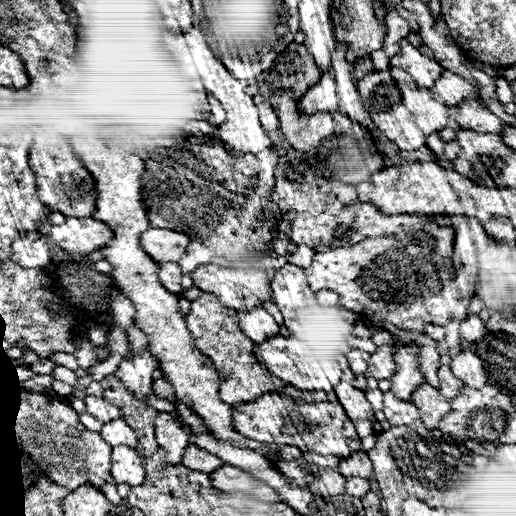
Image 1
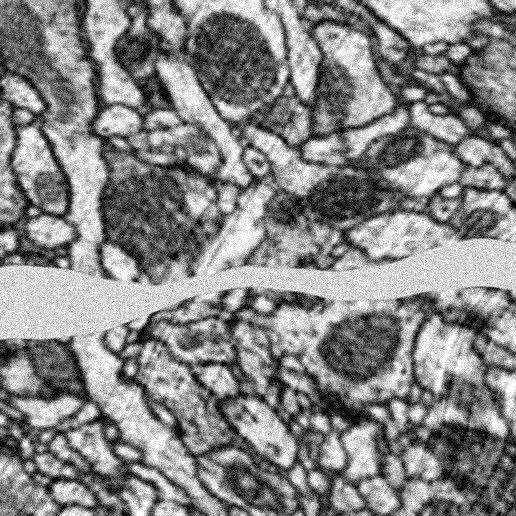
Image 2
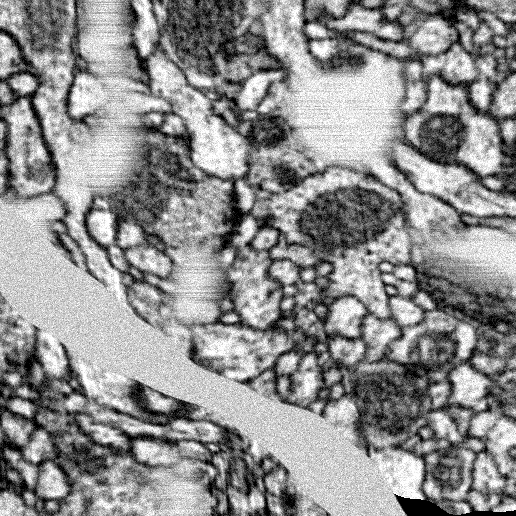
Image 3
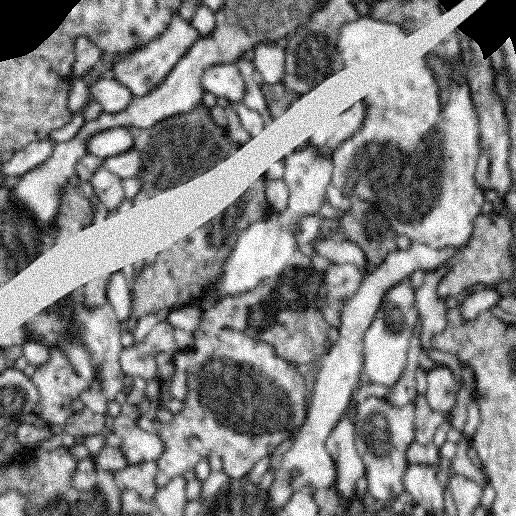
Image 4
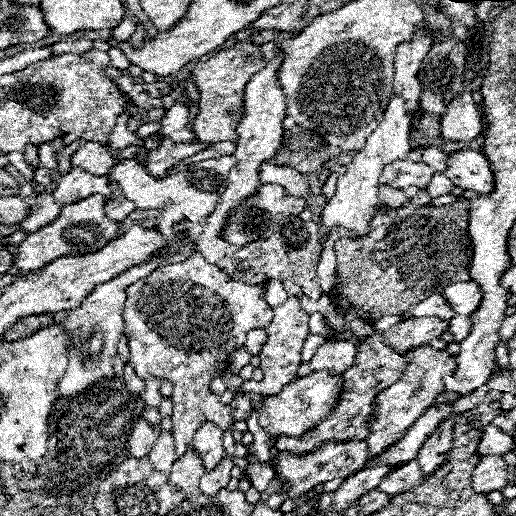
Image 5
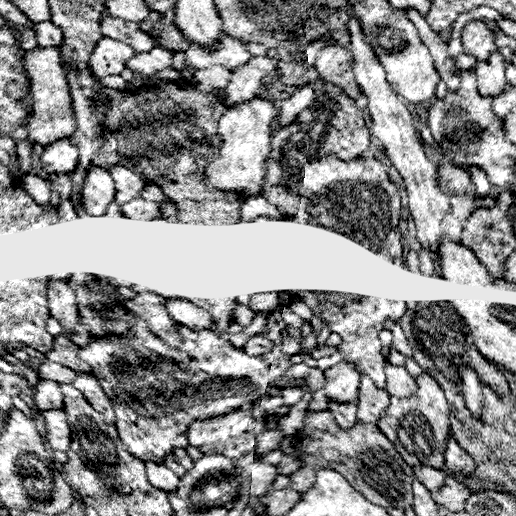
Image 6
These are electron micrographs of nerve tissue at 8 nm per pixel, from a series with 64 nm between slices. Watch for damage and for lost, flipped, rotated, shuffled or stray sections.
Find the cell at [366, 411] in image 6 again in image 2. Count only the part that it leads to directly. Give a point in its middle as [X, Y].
[382, 500]

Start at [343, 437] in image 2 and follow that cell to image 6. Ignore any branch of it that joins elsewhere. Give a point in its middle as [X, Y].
[343, 380]

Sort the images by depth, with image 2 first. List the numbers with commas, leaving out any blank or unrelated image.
2, 1, 5, 3, 4, 6

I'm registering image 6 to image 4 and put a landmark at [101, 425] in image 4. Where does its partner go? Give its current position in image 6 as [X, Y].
[305, 368]

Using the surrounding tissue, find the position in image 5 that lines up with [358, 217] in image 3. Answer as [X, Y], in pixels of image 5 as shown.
[180, 318]

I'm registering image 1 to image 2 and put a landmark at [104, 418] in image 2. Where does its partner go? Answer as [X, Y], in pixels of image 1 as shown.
[151, 359]

